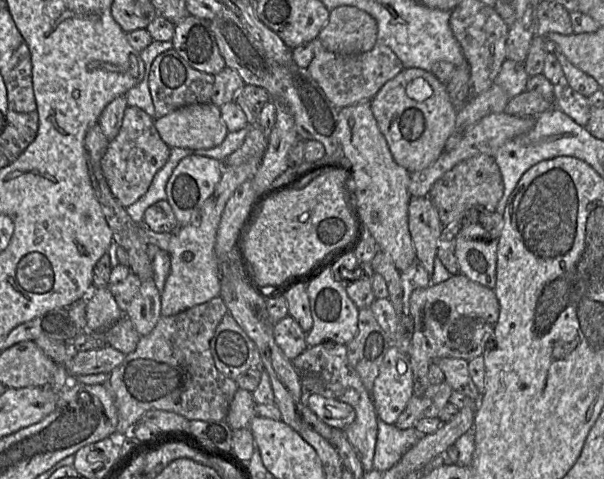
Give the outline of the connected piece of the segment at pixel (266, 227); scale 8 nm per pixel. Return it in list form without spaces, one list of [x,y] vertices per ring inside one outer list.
[[[348,168],[321,171],[310,176],[301,188],[282,192],[264,203],[244,242],[244,253],[253,266],[257,283],[281,284],[292,275],[311,273],[332,253],[356,240],[359,224],[348,200],[349,177]]]

